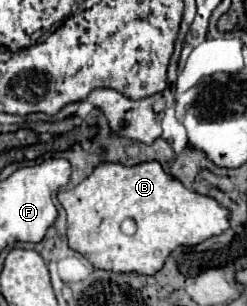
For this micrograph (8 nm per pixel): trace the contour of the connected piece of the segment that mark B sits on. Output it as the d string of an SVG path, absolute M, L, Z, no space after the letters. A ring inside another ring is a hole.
M142 162L136 166L100 164L76 188L60 190L58 200L68 214L70 248L86 256L94 264L94 268L122 272L122 274L136 272L136 274L152 276L164 266L170 252L174 252L178 246L196 246L212 236L222 234L230 226L228 208L220 206L220 202L216 202L212 196L204 196L188 190L178 178L166 174L160 162ZM126 218L132 218L136 222L136 232L130 236L120 230L120 224Z

